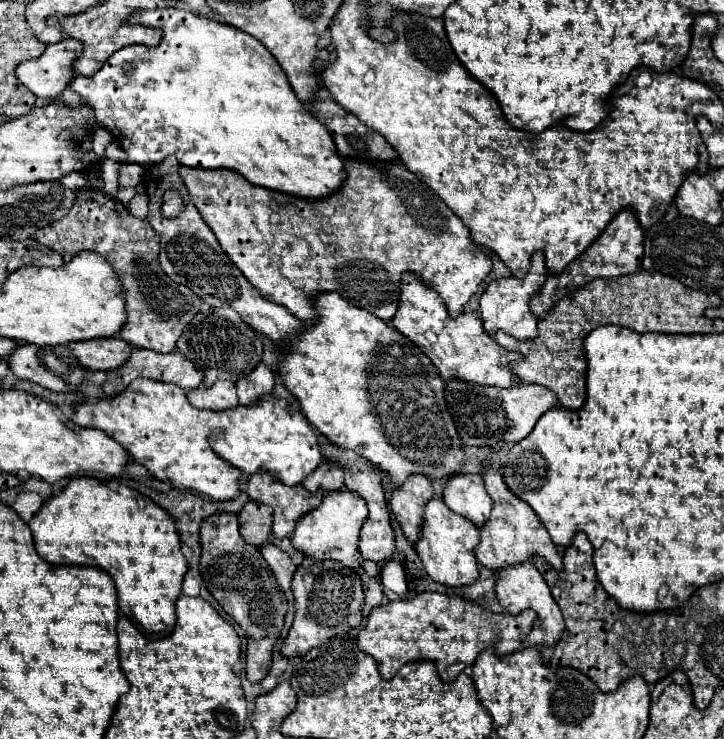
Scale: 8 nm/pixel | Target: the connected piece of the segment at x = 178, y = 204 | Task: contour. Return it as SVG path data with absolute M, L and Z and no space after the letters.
M167 191L163 197L163 213L169 217L175 217L181 213L181 207L183 207L181 195L177 191Z

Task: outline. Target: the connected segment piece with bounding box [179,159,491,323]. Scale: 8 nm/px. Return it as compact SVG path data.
M345 159L345 167L347 167L347 179L343 183L343 187L333 193L331 197L325 197L325 199L315 199L315 201L307 201L307 199L299 199L299 197L291 197L291 195L285 195L285 193L277 193L277 191L271 191L271 189L263 189L263 187L257 187L253 183L249 183L245 177L241 177L239 173L235 171L229 171L229 169L193 169L193 167L179 167L179 175L183 177L187 189L189 189L189 195L191 195L191 201L193 205L197 207L197 211L201 213L203 221L211 227L211 231L215 233L217 241L221 243L223 251L231 257L231 261L239 267L239 271L245 275L245 279L257 287L261 291L261 295L277 305L283 305L287 307L297 319L305 321L305 323L315 323L317 321L317 311L313 309L315 307L315 295L319 293L339 293L343 299L351 301L355 307L359 309L365 309L369 313L373 313L375 317L383 319L385 323L391 323L397 307L399 307L399 295L401 295L401 275L411 271L415 275L421 277L421 281L431 287L433 291L439 293L439 297L443 299L445 307L447 307L447 313L449 317L457 317L463 313L463 307L467 305L467 301L471 299L471 295L477 291L479 283L487 277L487 273L491 271L491 259L473 243L471 235L469 235L469 229L463 225L463 221L453 215L453 211L449 211L449 207L443 203L443 199L433 193L429 189L427 193L427 185L421 183L413 173L409 173L399 161L395 163L361 163L361 161L353 161L353 159Z

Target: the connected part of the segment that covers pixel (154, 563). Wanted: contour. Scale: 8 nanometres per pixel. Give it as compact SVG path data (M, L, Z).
M75 477L59 495L45 501L45 505L29 521L29 529L41 559L51 565L93 565L107 571L115 581L121 613L155 637L169 637L173 633L175 601L181 595L187 561L181 553L181 541L173 519L169 519L165 509L161 509L157 503L139 495L139 491L129 489L117 479L99 483L95 477Z

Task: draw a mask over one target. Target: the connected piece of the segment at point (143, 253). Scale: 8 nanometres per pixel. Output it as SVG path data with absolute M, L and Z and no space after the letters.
M77 191L77 203L69 211L69 215L37 231L35 239L61 255L77 255L79 251L89 249L103 255L113 265L123 283L129 317L119 337L137 349L145 347L161 353L173 351L183 329L199 313L201 299L189 287L171 281L163 273L159 265L159 237L153 227L149 227L147 221L133 217L123 203L109 199L107 195L103 195L103 191Z

